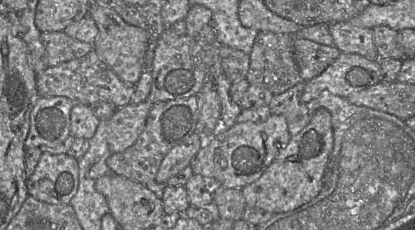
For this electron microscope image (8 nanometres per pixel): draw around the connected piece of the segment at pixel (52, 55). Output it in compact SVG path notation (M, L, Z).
M64 31L42 32L48 67L81 58L93 50L93 44L68 36Z

